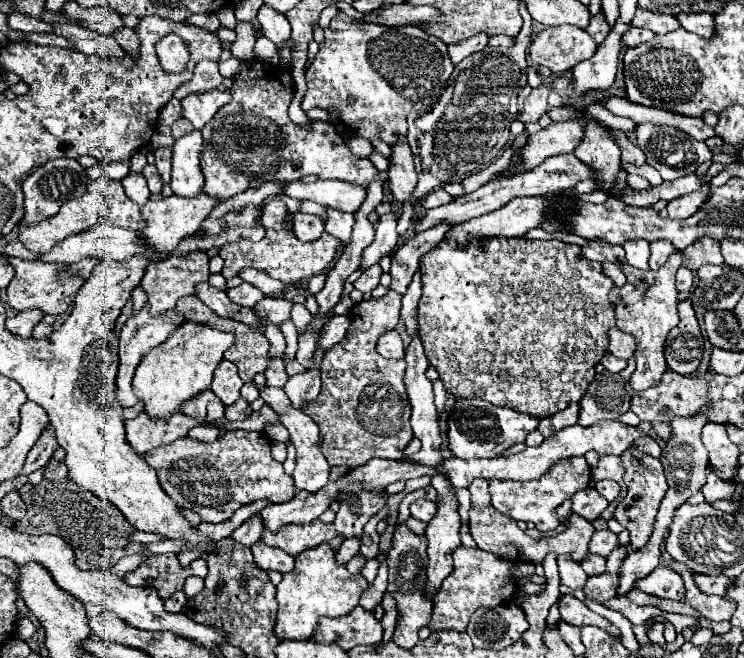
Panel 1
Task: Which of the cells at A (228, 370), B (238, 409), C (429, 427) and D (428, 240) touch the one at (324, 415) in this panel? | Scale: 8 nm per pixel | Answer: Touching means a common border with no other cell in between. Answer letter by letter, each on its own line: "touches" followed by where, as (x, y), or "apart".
A: apart
B: apart
C: touches (408, 398)
D: touches (396, 291)

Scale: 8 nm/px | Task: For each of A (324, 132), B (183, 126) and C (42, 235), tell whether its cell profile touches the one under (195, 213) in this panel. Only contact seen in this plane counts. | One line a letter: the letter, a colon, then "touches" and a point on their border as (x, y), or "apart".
A: touches (212, 196)
B: apart
C: touches (143, 218)

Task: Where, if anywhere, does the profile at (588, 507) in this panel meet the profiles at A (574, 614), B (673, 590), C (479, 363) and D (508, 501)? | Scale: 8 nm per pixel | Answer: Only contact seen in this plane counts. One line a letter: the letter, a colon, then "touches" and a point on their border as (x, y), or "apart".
A: apart
B: apart
C: apart
D: touches (578, 491)

